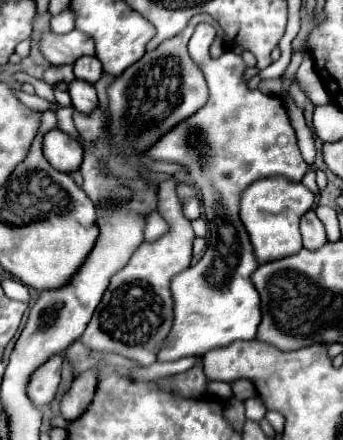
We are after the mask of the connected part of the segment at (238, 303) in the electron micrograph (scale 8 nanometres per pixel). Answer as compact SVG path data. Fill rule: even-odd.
M201 23L189 41L189 55L205 75L209 87L209 101L145 153L145 157L175 161L187 167L201 191L211 227L209 241L213 241L195 265L171 281L173 327L157 353L159 361L203 355L207 349L223 347L235 339L255 339L261 311L251 273L259 263L239 221L239 195L253 181L273 175L301 181L309 167L299 151L295 129L281 99L247 89L243 81L245 65L237 53L227 51L217 59L209 57L209 47L205 46L210 46L216 35L211 25Z

